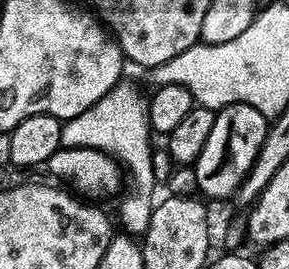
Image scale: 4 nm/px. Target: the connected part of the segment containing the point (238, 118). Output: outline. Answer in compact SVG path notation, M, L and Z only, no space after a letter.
M237 103L216 110L213 129L205 145L201 145L201 153L193 164L197 173L198 194L208 200L230 200L241 181L247 179L249 169L253 169L253 161L257 161L257 153L261 153L268 126L269 120L253 109L253 105Z

